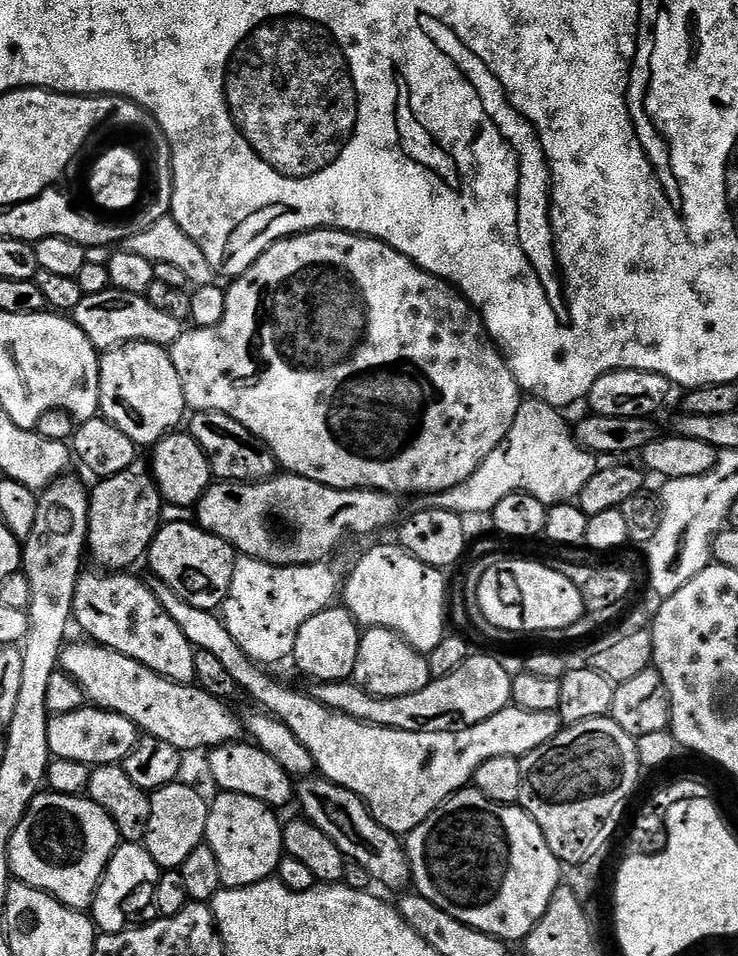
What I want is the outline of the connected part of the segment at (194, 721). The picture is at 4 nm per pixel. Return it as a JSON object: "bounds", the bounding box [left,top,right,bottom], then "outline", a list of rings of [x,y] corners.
{"bounds":[59,642,242,754],"outline":[[[95,642],[65,643],[59,667],[84,691],[89,705],[116,712],[130,718],[141,733],[170,742],[181,754],[196,752],[199,748],[211,750],[219,744],[231,744],[242,736],[242,720],[235,716],[218,697],[195,683],[175,684],[154,670],[126,658]]]}

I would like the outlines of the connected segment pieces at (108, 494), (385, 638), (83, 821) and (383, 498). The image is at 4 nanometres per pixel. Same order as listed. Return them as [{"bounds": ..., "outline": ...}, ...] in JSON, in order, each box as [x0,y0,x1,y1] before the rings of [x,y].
[{"bounds":[87,462,162,574],"outline":[[[137,462],[122,474],[103,477],[88,497],[88,546],[87,555],[101,569],[120,574],[131,564],[145,559],[152,540],[161,527],[160,504],[162,497],[151,471]]]},{"bounds":[351,628,434,698],"outline":[[[370,628],[361,635],[351,679],[371,696],[394,698],[422,690],[434,677],[425,653],[411,648],[397,632],[391,632],[389,628]]]},{"bounds":[8,790,121,910],"outline":[[[44,790],[30,802],[26,814],[18,822],[12,835],[8,857],[12,875],[19,883],[29,884],[39,892],[48,893],[55,900],[61,900],[67,908],[88,910],[91,909],[92,899],[96,896],[96,888],[104,877],[106,866],[121,843],[120,831],[114,826],[106,810],[99,808],[93,800]]]},{"bounds":[194,474,401,567],"outline":[[[276,474],[255,482],[209,484],[194,506],[194,520],[199,527],[232,545],[241,557],[286,567],[316,564],[331,557],[345,543],[344,535],[364,536],[386,527],[401,515],[396,500],[399,499],[390,492],[331,488],[305,476]]]}]

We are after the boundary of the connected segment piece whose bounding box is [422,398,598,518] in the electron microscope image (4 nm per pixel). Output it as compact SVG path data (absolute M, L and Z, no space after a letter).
M525 399L508 427L504 441L480 463L475 474L450 490L425 495L423 507L450 510L471 518L479 512L491 514L506 494L515 492L530 494L545 506L575 501L586 482L590 482L597 472L598 460L593 453L576 443L570 435L569 425L567 428L560 416L563 415L557 409L542 400Z

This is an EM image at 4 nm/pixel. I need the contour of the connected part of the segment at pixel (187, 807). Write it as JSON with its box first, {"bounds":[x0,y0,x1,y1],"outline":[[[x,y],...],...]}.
{"bounds":[142,782,208,870],"outline":[[[173,782],[155,789],[149,799],[148,829],[142,843],[161,870],[179,870],[191,851],[205,843],[208,804],[190,785],[180,783]]]}

